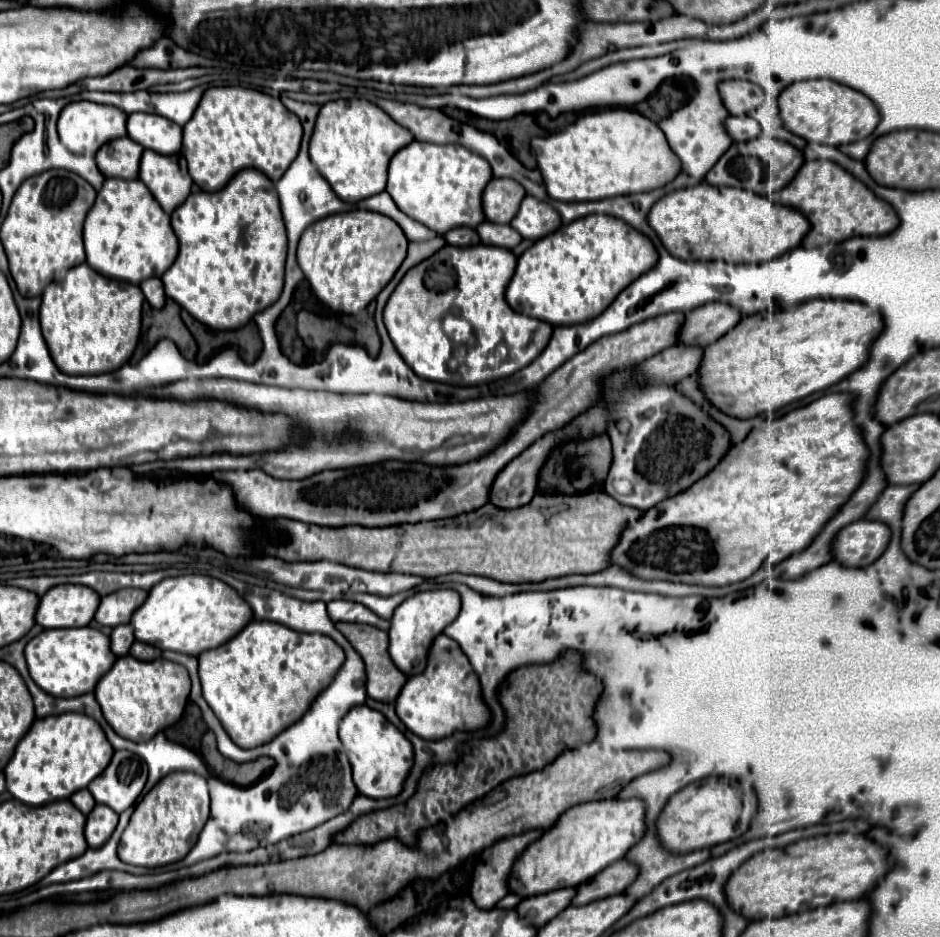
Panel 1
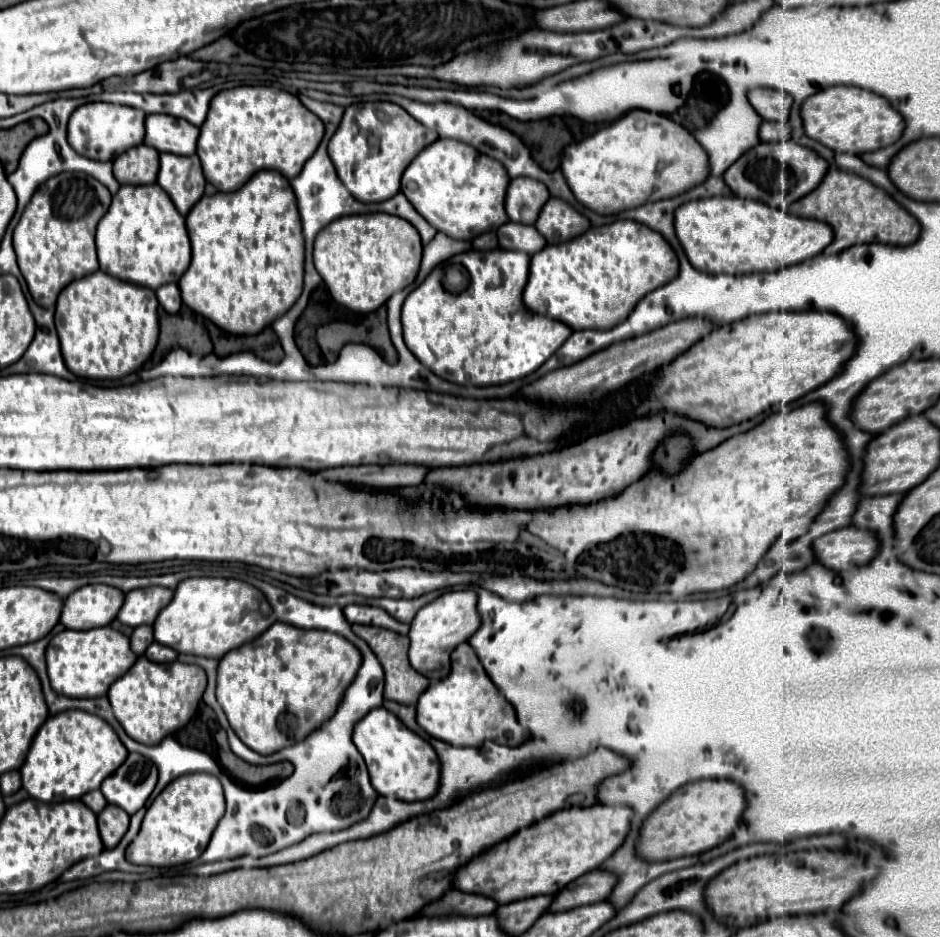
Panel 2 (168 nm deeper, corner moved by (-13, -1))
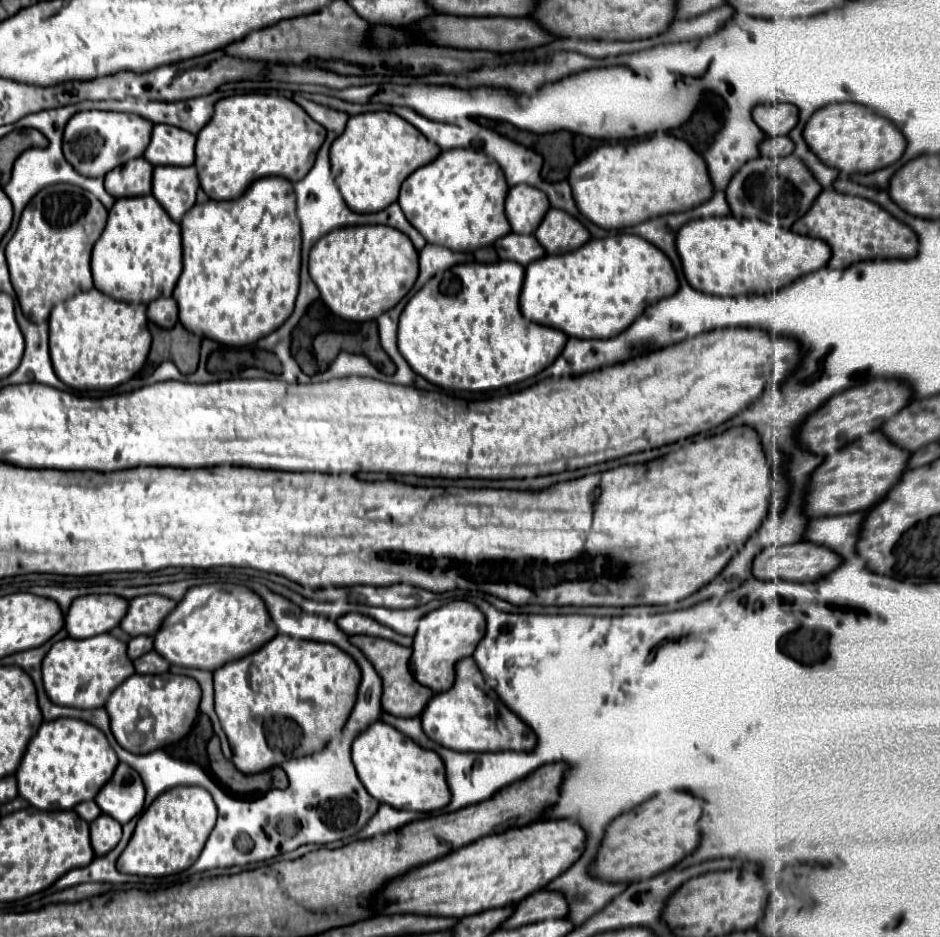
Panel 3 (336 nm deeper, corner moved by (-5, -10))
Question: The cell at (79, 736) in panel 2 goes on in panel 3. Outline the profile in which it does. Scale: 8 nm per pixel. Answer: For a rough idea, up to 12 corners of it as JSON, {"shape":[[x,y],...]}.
{"shape":[[81,719],[45,721],[17,769],[41,811],[91,801],[119,759]]}

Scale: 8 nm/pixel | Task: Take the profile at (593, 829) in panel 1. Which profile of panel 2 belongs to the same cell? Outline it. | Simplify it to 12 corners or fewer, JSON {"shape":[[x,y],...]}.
{"shape":[[631,808],[559,810],[457,872],[499,904],[605,864]]}

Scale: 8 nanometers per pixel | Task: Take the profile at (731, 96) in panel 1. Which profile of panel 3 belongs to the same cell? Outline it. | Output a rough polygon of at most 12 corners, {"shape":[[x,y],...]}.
{"shape":[[789,103],[757,105],[755,123],[769,135],[787,135],[799,119]]}

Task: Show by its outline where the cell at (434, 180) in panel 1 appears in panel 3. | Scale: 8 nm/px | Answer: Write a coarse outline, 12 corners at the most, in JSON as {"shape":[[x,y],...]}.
{"shape":[[443,151],[401,185],[431,245],[475,253],[511,231],[497,161]]}

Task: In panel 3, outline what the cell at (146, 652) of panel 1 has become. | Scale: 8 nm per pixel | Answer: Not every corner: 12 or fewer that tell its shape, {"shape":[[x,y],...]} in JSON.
{"shape":[[157,651],[135,659],[139,675],[161,675],[169,663]]}

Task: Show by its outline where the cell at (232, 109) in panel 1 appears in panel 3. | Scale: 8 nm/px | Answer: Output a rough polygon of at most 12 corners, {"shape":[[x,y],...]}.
{"shape":[[233,95],[199,131],[217,201],[303,179],[325,129],[281,95]]}

